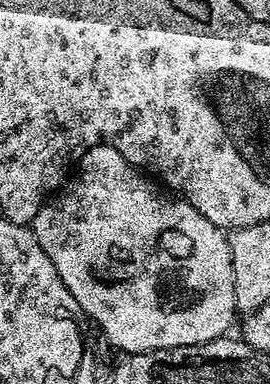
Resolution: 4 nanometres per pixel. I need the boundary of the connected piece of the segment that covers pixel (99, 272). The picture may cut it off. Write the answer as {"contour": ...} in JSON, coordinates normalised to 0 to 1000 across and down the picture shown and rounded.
{"contour":[[[367,372],[330,388],[315,404],[296,406],[289,432],[274,445],[274,464],[219,505],[181,516],[111,589],[141,617],[141,638],[156,638],[170,669],[200,680],[200,701],[215,701],[215,721],[230,721],[244,753],[274,763],[274,784],[289,784],[289,794],[337,839],[344,831],[385,859],[374,862],[381,880],[396,883],[419,906],[444,911],[448,904],[448,917],[500,919],[685,904],[689,898],[748,898],[763,888],[793,888],[841,875],[856,865],[844,859],[856,857],[859,839],[881,831],[867,784],[867,690],[852,669],[852,638],[833,594],[796,591],[778,576],[763,576],[763,565],[748,565],[748,555],[733,555],[733,544],[719,544],[719,534],[693,529],[674,513],[596,492],[544,453],[493,435],[467,419],[467,409],[452,409],[452,398],[437,398],[437,388],[407,378]]]}

